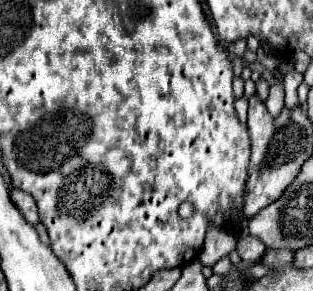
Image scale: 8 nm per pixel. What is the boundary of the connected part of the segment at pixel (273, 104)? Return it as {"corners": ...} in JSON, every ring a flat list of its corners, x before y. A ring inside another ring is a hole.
{"corners":[[281,82,271,84,269,98,267,98,265,104,267,104,267,110,269,110,269,114,271,114,273,118,281,114,281,110,283,110,283,86,281,86]]}

